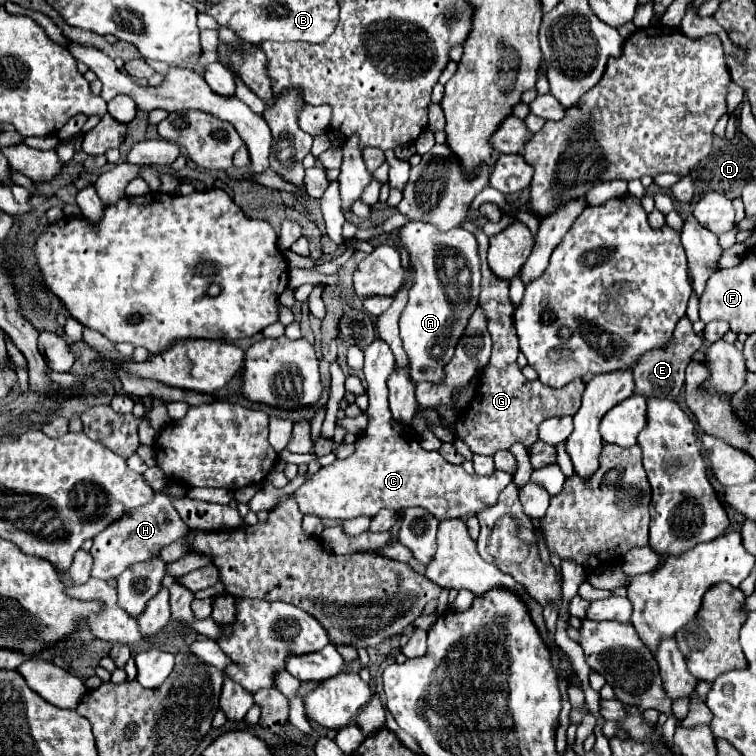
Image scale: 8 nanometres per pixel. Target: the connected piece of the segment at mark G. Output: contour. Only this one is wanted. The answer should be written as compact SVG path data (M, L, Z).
M466 221L462 227L472 231L478 239L478 247L480 247L478 255L482 261L480 263L482 265L480 267L482 269L480 307L488 321L488 331L490 331L494 343L492 343L492 357L480 375L480 389L478 389L478 397L476 397L478 407L468 407L458 417L456 433L472 451L478 451L482 455L494 455L494 451L510 449L510 445L516 441L522 441L526 447L530 447L530 443L538 441L538 423L542 423L544 419L550 419L550 417L576 415L586 385L582 383L582 379L574 379L562 389L552 389L552 387L546 387L544 383L540 383L538 379L528 381L522 375L522 371L516 363L520 347L518 347L516 329L512 325L514 307L508 299L510 281L502 281L496 275L492 275L492 271L486 263L488 237L482 231L478 231L470 221Z

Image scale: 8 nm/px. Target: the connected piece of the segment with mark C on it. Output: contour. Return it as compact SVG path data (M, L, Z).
M376 339L366 351L364 351L364 375L366 375L366 393L370 397L368 405L368 429L358 437L356 451L346 457L346 459L336 459L328 467L322 467L318 473L314 473L300 489L296 489L290 495L284 495L276 501L276 507L284 503L286 499L294 499L304 515L316 515L320 519L338 519L338 521L348 521L356 517L374 517L380 509L392 509L400 511L404 507L422 507L430 511L436 519L450 519L450 517L468 517L476 515L478 511L484 511L492 507L498 501L500 491L510 483L512 475L506 471L494 471L492 475L478 475L472 473L468 475L460 465L452 465L438 451L426 451L420 447L416 431L408 425L402 425L394 421L390 407L388 407L388 377L394 371L394 355L388 347L386 341Z

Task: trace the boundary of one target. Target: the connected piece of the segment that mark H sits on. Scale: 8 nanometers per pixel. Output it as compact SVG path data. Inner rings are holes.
M156 491L152 501L134 507L132 511L126 511L126 515L118 517L114 523L110 523L102 533L94 537L94 545L90 549L94 557L94 567L92 567L92 577L96 579L116 579L126 567L138 563L138 561L148 561L160 553L162 547L170 545L178 537L186 535L190 529L174 509L170 497L162 491Z

